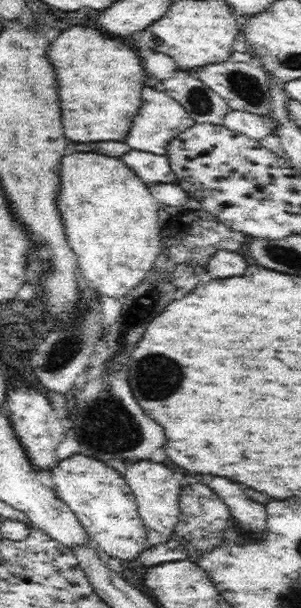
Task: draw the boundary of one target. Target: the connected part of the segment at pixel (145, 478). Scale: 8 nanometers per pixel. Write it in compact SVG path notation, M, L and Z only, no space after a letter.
M150 459L125 462L125 468L123 474L126 476L126 482L130 484L129 487L138 505L138 512L144 521L149 546L165 543L173 536L175 524L179 519L179 496L182 490L180 480L174 478L176 474L172 468L168 468L166 464L156 464Z

